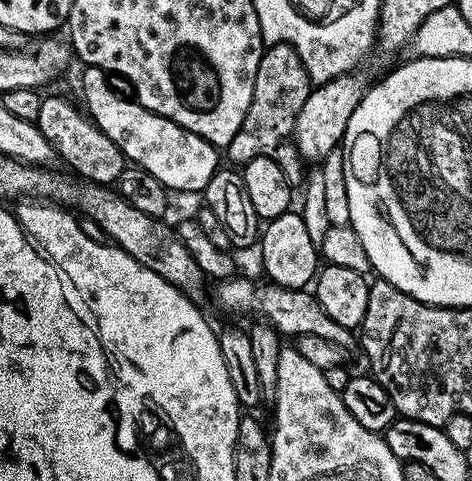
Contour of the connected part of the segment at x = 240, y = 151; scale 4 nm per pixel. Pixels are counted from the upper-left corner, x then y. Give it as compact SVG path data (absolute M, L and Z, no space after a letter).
M271 43L263 50L260 65L256 69L256 81L252 85L252 105L248 105L248 113L244 113L244 121L240 129L236 129L236 137L224 149L224 155L234 165L245 165L256 157L268 157L268 161L276 161L288 177L291 185L298 185L304 179L304 160L298 154L298 146L294 143L294 122L308 101L308 93L312 89L308 69L304 69L304 61L300 61L300 53L286 43Z

